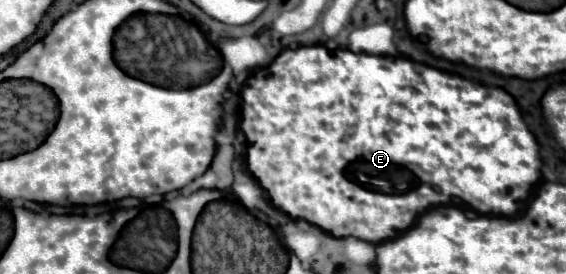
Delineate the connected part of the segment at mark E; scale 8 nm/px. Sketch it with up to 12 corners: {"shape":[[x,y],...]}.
{"shape":[[283,50],[241,94],[273,208],[379,244],[541,178],[515,100]]}

